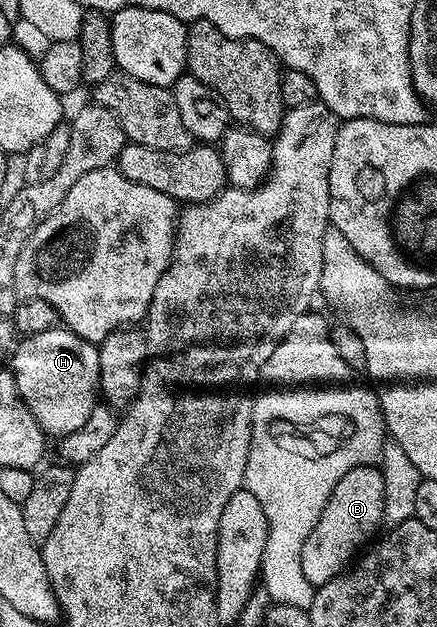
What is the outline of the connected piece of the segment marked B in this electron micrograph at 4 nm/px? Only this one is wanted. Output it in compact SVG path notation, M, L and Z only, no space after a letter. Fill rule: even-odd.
M380 468L349 469L349 473L333 485L333 493L329 493L329 501L325 501L325 509L321 509L321 517L317 525L313 525L313 533L309 533L309 537L305 537L305 545L301 545L301 573L305 573L305 581L317 589L348 570L361 549L376 538L375 530L384 526L384 513L385 484Z

